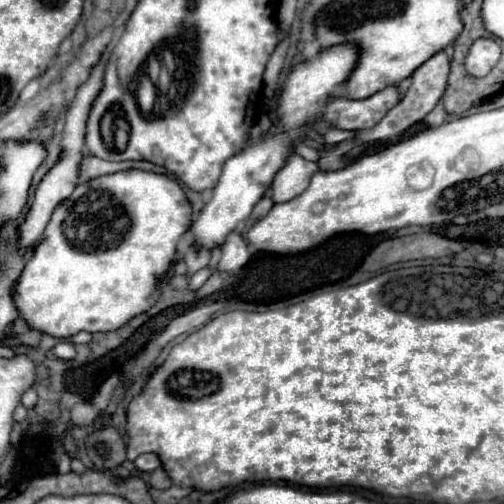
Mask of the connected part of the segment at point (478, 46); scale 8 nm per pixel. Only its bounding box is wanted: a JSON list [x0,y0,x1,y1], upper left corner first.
[465,38,501,76]

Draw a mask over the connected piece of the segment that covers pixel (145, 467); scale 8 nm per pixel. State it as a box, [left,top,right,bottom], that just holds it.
[133,454,161,472]

